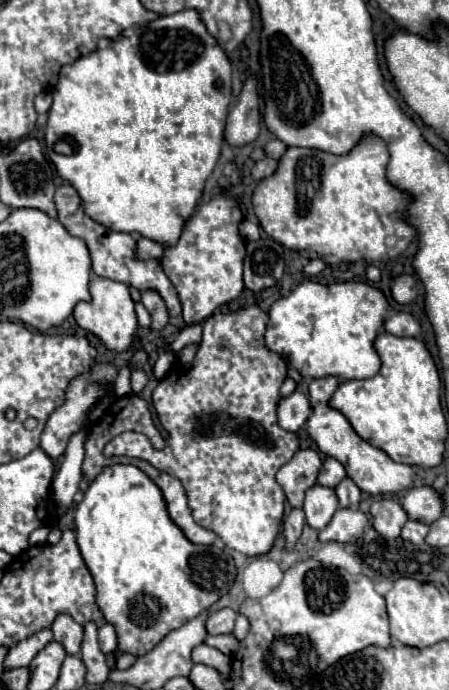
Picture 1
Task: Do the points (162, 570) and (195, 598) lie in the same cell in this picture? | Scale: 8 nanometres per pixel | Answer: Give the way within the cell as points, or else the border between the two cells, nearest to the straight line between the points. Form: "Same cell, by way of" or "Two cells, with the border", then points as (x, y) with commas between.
Same cell, by way of (181, 585)

